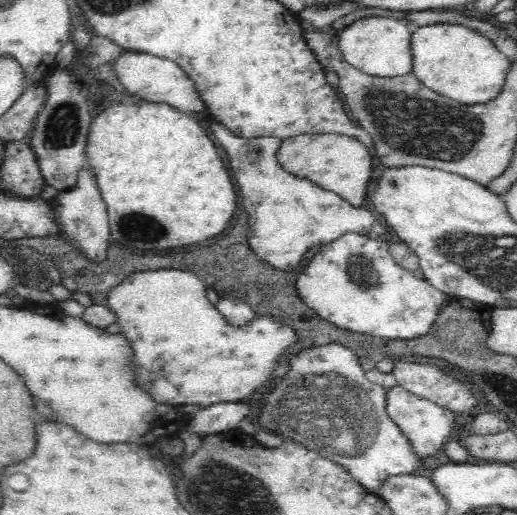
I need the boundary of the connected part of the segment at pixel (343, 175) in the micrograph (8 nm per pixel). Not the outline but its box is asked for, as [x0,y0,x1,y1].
[276,133,372,207]

